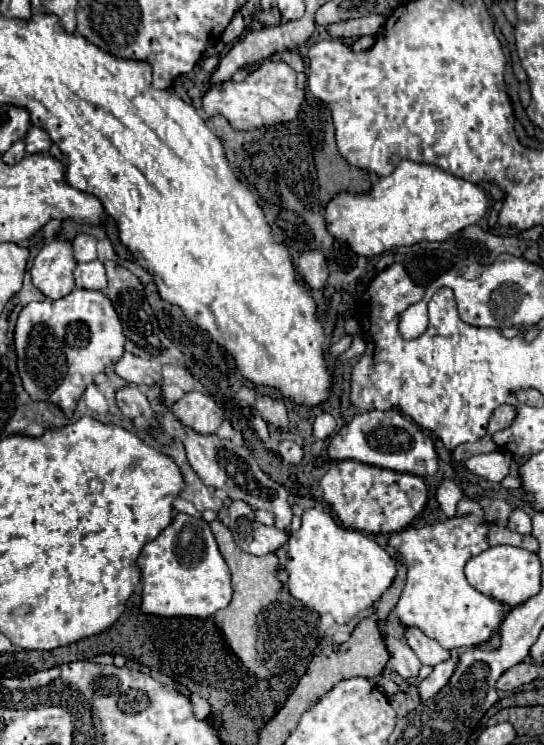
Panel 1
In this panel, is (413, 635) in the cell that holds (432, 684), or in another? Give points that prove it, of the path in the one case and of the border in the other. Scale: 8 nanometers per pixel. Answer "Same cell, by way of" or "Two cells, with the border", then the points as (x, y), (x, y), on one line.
Two cells, with the border (434, 667), (437, 664), (440, 664), (441, 662), (444, 662), (445, 660), (451, 658), (451, 656), (454, 653)

